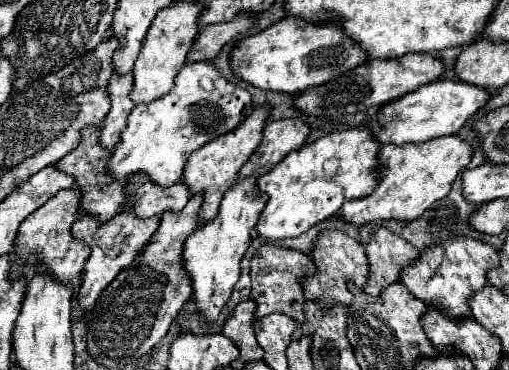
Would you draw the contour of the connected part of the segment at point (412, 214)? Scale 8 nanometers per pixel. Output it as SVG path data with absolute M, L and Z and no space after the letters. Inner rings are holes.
M446 135L430 139L426 143L404 143L404 145L388 143L380 151L382 167L378 169L380 175L378 189L372 195L344 203L338 215L346 223L352 223L356 227L384 219L416 219L434 201L450 193L454 179L468 167L472 153L474 147L468 141L460 139L458 135Z

